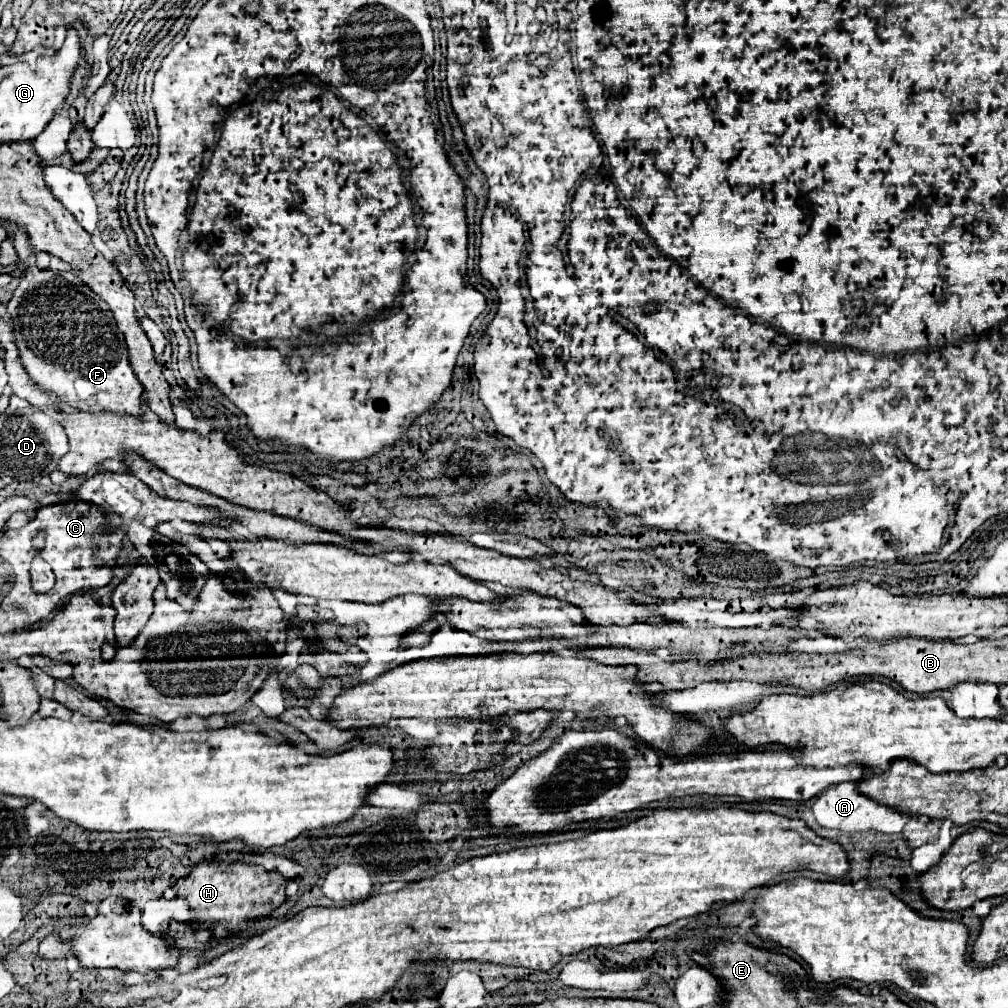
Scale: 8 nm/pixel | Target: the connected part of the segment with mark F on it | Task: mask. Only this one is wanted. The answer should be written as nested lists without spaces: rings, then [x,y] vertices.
[[[18,255],[22,265],[28,265],[28,271],[20,277],[20,287],[16,289],[12,301],[8,303],[8,313],[14,323],[14,339],[22,357],[22,363],[34,383],[50,393],[68,407],[90,411],[90,413],[114,413],[114,415],[132,415],[142,417],[142,385],[136,379],[130,361],[124,335],[116,327],[114,315],[108,305],[94,295],[84,283],[72,283],[62,273],[40,271],[34,261],[36,257]]]

